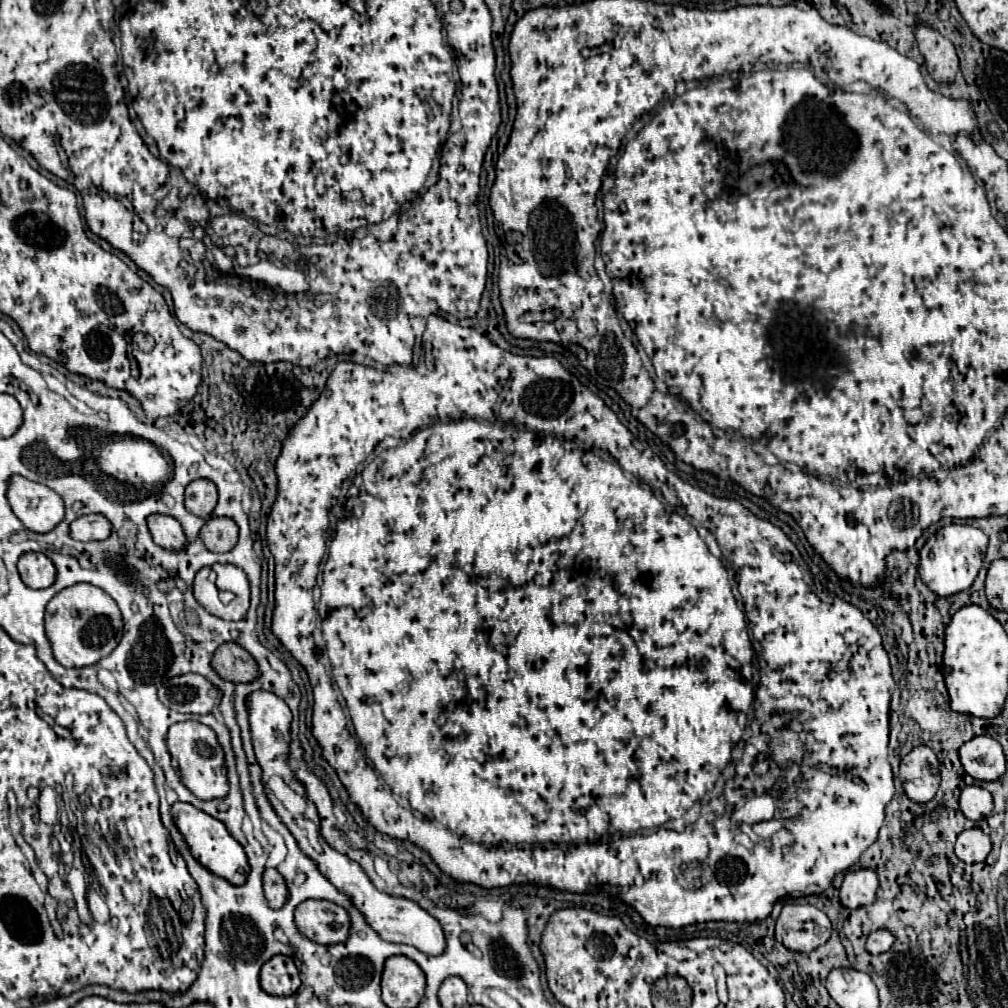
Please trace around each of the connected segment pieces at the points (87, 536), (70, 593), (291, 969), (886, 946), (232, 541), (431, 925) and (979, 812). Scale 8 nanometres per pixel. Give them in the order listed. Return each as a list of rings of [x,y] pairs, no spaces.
[[[83,515],[71,523],[71,537],[77,541],[103,541],[111,535],[111,521],[105,515]]]
[[[77,583],[53,597],[45,611],[45,631],[63,667],[89,667],[107,657],[121,641],[123,617],[117,603],[99,587]]]
[[[275,955],[261,967],[261,987],[271,995],[293,995],[301,987],[299,969],[287,955]]]
[[[879,929],[879,931],[873,931],[873,933],[869,933],[869,937],[867,937],[867,951],[871,953],[871,955],[879,955],[879,953],[885,953],[885,951],[889,951],[891,949],[891,945],[893,945],[893,935],[889,933],[889,931],[885,931],[885,929]]]
[[[211,517],[205,523],[205,527],[201,529],[199,537],[209,551],[225,553],[225,551],[231,551],[237,545],[239,527],[229,517]]]
[[[277,813],[283,823],[289,827],[289,831],[295,835],[301,851],[315,859],[315,863],[319,863],[319,871],[323,871],[323,875],[327,875],[327,879],[331,879],[331,883],[335,883],[335,887],[339,887],[341,891],[347,891],[347,895],[351,895],[355,907],[359,907],[359,911],[363,911],[363,915],[367,915],[367,923],[371,923],[371,927],[379,933],[381,939],[385,941],[391,941],[391,943],[405,943],[405,945],[413,945],[417,947],[419,951],[427,953],[427,955],[441,955],[445,949],[447,949],[447,939],[445,939],[445,931],[441,927],[441,923],[429,915],[419,903],[411,901],[411,899],[405,899],[405,897],[393,897],[393,895],[387,895],[383,891],[379,891],[371,879],[367,877],[367,873],[363,871],[363,867],[355,861],[351,861],[347,855],[335,851],[333,847],[327,845],[327,841],[323,837],[319,837],[319,843],[321,843],[321,853],[317,853],[313,849],[313,845],[309,843],[309,837],[307,837],[307,831],[305,829],[299,829],[291,815],[289,813]]]
[[[971,785],[971,787],[963,789],[959,807],[967,819],[981,821],[987,815],[991,815],[991,811],[993,811],[993,797],[987,789],[983,789],[979,785]]]

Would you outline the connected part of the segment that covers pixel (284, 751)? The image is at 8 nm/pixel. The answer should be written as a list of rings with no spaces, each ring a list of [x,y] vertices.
[[[257,691],[255,695],[251,695],[251,699],[247,699],[247,707],[249,707],[253,747],[255,747],[257,763],[263,769],[263,779],[267,781],[273,775],[281,775],[293,791],[305,795],[305,785],[301,781],[297,781],[297,777],[289,765],[289,743],[291,743],[291,721],[293,721],[291,709],[287,707],[287,703],[283,699],[279,699],[277,695],[271,695],[267,691]]]

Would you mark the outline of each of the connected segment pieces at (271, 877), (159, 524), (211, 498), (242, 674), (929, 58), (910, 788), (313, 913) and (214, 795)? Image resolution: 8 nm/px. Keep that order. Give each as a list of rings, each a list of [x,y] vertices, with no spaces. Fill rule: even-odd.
[[[265,869],[263,873],[263,889],[271,909],[281,909],[289,901],[289,889],[283,875],[277,869]]]
[[[151,515],[147,519],[147,525],[149,525],[149,531],[153,535],[153,541],[163,549],[181,551],[181,549],[185,549],[189,545],[187,537],[183,533],[183,527],[175,517]]]
[[[195,479],[185,489],[185,507],[197,517],[209,517],[217,505],[217,485],[209,479]]]
[[[223,643],[211,661],[217,675],[233,683],[251,683],[259,677],[259,667],[249,651],[237,643]]]
[[[917,23],[915,39],[917,39],[921,55],[925,57],[925,65],[931,77],[935,81],[955,79],[959,69],[959,59],[957,59],[953,43],[925,23]]]
[[[919,745],[901,759],[901,781],[909,799],[927,803],[939,789],[939,759],[933,749]]]
[[[307,899],[297,907],[295,919],[299,931],[315,943],[341,943],[351,933],[349,913],[333,901]]]
[[[183,721],[169,727],[167,747],[177,763],[177,771],[185,783],[185,787],[199,799],[219,799],[229,793],[225,753],[217,741],[217,735],[211,727],[197,721]]]

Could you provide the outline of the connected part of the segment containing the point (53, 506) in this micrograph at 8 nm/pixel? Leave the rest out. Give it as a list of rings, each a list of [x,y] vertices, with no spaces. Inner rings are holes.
[[[13,475],[7,491],[9,505],[19,521],[35,533],[49,533],[65,519],[65,503],[47,485]]]

